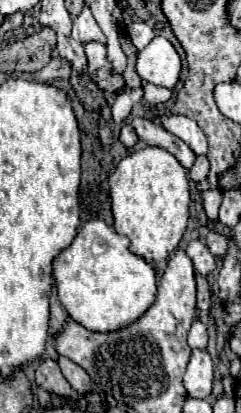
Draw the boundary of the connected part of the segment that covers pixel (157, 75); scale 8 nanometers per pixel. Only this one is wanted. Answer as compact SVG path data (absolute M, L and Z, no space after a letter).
M154 37L142 51L138 51L136 71L146 83L174 89L180 75L180 57L168 39Z

